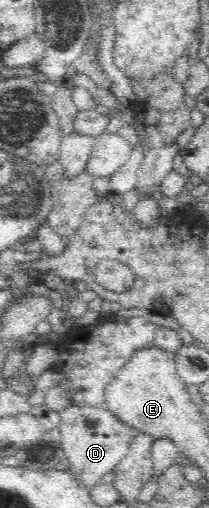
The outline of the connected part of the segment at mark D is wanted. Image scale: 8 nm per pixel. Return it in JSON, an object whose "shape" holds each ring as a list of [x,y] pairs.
{"shape":[[[67,403],[60,411],[60,445],[71,462],[71,474],[86,488],[102,483],[103,476],[126,456],[131,440],[139,433],[120,423],[104,407],[77,406]]]}

